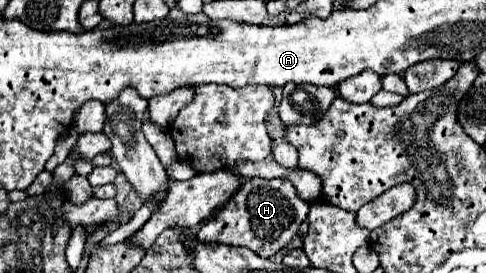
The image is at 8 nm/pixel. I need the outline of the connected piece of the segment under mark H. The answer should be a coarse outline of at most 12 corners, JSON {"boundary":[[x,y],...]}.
{"boundary":[[246,179],[204,243],[272,257],[310,203],[288,179]]}

